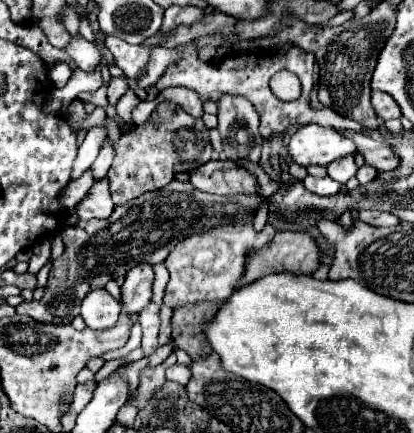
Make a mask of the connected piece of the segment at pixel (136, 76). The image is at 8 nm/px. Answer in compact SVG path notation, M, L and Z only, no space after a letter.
M111 35L105 37L105 45L113 53L115 65L131 81L139 81L143 77L147 63L149 63L149 55L155 49L155 47L147 47L147 45L129 45L127 41L123 41L119 37L111 37Z

